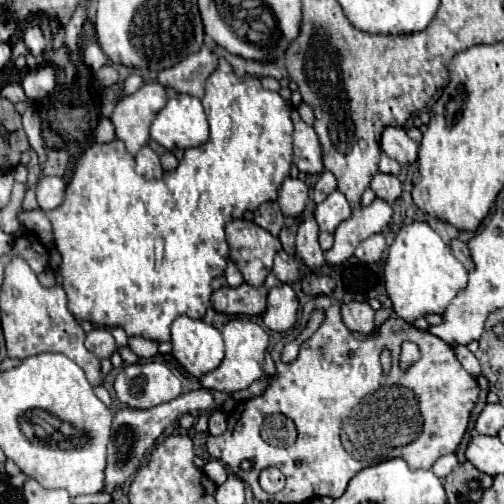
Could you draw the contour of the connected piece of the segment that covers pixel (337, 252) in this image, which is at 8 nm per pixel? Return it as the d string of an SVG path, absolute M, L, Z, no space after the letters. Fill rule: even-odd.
M375 198L369 206L353 208L349 220L341 222L335 230L335 244L331 250L325 252L325 260L329 264L341 264L353 256L357 244L361 240L379 234L393 216L393 206L387 200Z

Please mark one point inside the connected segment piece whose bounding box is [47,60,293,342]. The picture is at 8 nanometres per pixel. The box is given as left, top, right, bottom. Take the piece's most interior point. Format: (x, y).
(135, 254)

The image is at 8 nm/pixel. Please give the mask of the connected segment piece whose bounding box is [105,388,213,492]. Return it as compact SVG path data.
M197 388L197 390L191 390L187 394L181 394L179 398L171 400L167 404L161 404L161 406L155 406L149 410L131 410L131 408L119 410L113 418L111 440L107 446L109 458L107 458L107 470L105 470L105 492L113 492L113 488L117 484L127 482L137 472L147 450L151 450L155 440L163 434L163 430L177 420L177 414L179 416L187 414L187 412L195 414L199 410L207 410L211 404L213 404L213 392L205 390L205 388Z

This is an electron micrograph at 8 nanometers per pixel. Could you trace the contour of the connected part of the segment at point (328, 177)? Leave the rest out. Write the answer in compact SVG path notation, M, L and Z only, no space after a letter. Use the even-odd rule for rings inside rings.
M323 172L321 176L319 176L319 180L315 182L315 186L313 186L313 200L319 204L319 202L323 202L333 190L337 190L337 180L335 180L335 176L331 174L331 172Z

